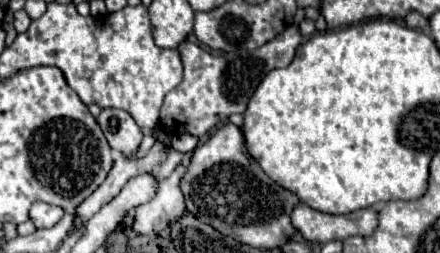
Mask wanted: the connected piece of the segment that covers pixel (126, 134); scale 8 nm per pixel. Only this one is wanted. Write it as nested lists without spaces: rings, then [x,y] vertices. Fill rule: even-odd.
[[[106,108],[98,116],[98,124],[112,150],[118,150],[118,152],[130,156],[140,148],[142,132],[128,112],[116,110],[116,108]]]

